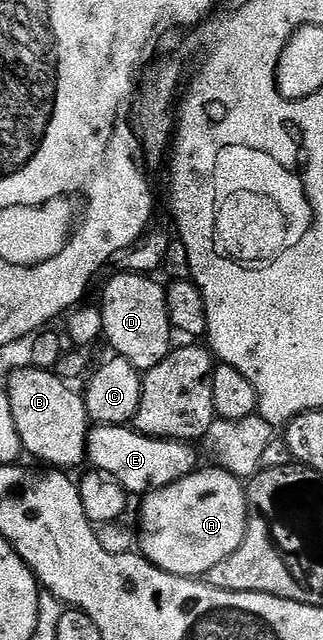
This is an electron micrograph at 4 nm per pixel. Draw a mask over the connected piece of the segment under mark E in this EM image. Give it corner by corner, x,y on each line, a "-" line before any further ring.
95,425
87,432
86,462
96,472
114,479
132,496
143,497
152,491
160,491
171,483
183,479
196,470
195,451
190,442
177,439
154,439
142,435
127,425
108,427

